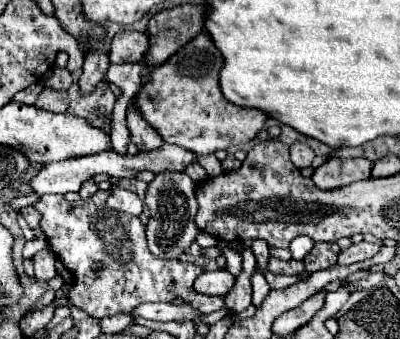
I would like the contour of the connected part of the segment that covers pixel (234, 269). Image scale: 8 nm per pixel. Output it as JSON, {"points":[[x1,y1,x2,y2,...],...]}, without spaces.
{"points":[[218,241,218,247,224,251,224,257,226,257,226,261,228,261,228,267,226,267,226,269,228,269,232,275,238,277,238,275,240,275,240,269,242,269,242,255,236,253,234,249,230,249,228,243,224,243,224,241,222,241,222,243]]}

